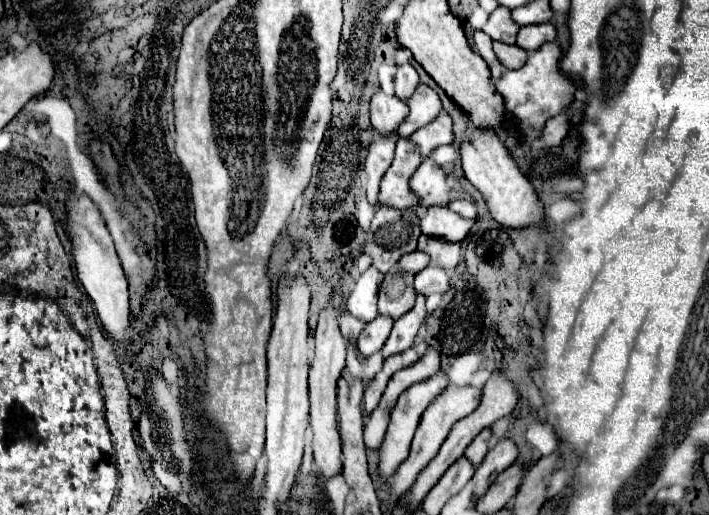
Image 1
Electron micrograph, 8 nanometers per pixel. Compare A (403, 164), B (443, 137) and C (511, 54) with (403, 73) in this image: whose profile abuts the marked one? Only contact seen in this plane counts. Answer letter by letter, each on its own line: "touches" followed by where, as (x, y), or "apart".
A: apart
B: apart
C: apart

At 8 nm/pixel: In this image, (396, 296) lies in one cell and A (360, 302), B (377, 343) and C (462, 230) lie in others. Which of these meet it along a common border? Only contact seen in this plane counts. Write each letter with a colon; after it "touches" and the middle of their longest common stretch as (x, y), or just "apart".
A: touches (377, 295)
B: touches (387, 315)
C: apart

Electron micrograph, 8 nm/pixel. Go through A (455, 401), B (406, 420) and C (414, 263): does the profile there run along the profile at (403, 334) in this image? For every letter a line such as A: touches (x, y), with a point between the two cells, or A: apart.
A: apart
B: apart
C: apart

